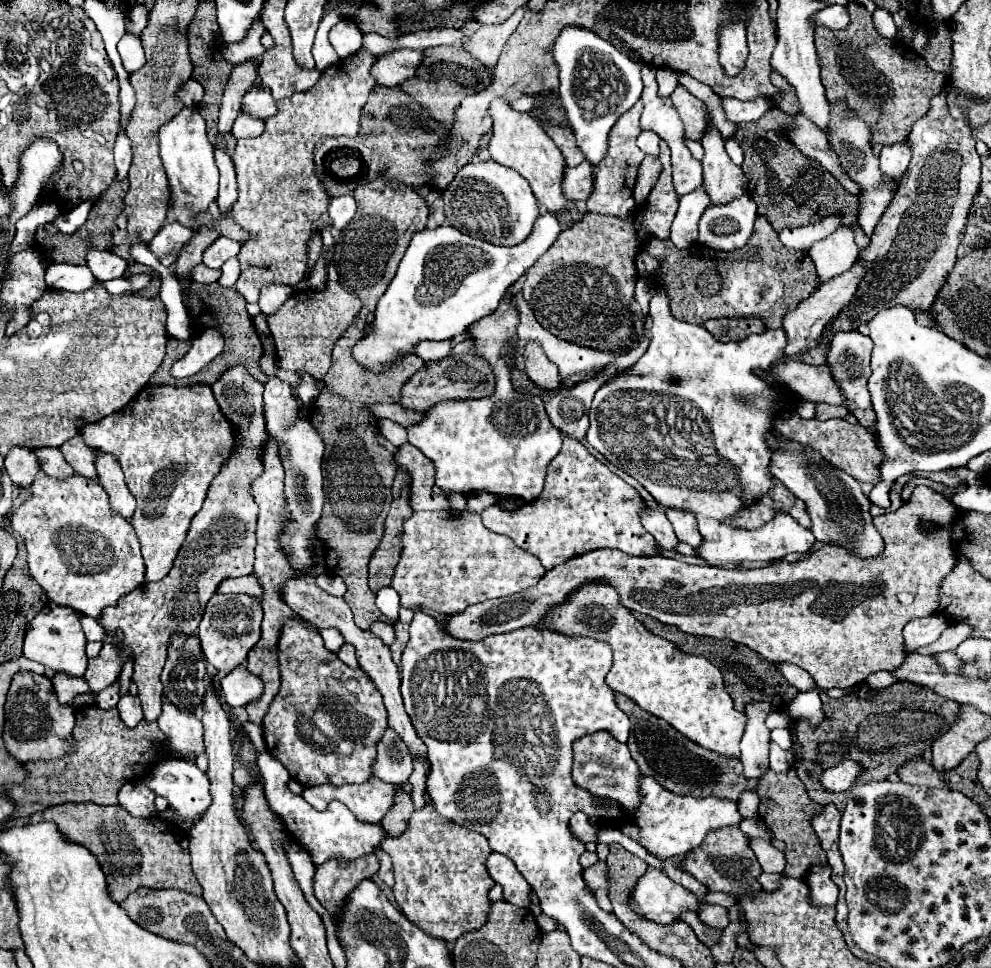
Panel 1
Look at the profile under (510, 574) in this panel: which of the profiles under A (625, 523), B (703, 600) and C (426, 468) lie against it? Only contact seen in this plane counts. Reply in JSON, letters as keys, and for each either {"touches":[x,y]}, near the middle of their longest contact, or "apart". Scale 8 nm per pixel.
{"A":{"touches":[513,542]},"B":{"touches":[500,596]},"C":{"touches":[432,510]}}

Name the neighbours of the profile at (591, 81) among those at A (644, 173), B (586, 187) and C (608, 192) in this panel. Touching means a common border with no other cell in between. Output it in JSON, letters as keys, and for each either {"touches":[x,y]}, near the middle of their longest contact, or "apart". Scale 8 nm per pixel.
{"A":"apart","B":{"touches":[590,163]},"C":{"touches":[611,129]}}

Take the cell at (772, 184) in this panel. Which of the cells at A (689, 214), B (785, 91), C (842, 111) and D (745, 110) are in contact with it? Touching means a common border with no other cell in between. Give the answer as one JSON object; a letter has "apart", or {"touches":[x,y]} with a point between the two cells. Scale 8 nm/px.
{"A":"apart","B":{"touches":[782,111]},"C":{"touches":[857,208]},"D":{"touches":[757,119]}}

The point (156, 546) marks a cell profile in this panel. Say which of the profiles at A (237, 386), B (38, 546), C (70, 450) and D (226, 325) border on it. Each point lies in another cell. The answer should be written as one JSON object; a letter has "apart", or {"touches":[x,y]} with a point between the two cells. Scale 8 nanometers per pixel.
{"A":{"touches":[209,483]},"B":{"touches":[140,548]},"C":{"touches":[87,443]},"D":{"touches":[179,385]}}

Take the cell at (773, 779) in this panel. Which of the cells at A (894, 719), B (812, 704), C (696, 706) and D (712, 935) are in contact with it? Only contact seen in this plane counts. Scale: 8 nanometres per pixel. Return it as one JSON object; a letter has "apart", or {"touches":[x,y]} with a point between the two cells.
{"A":{"touches":[805,788]},"B":"apart","C":"apart","D":"apart"}

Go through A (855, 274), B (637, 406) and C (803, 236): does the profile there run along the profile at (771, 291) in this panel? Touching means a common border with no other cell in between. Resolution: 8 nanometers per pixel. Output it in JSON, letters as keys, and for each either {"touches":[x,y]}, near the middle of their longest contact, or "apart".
{"A":{"touches":[797,305]},"B":{"touches":[667,291]},"C":{"touches":[788,246]}}

